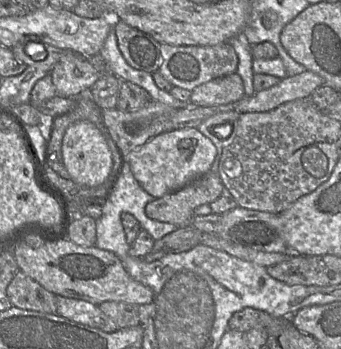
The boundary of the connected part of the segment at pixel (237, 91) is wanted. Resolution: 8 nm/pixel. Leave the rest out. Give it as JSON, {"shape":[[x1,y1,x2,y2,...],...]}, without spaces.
{"shape":[[237,72,211,80,191,91,190,102,209,107,236,102,245,96,242,78]]}

